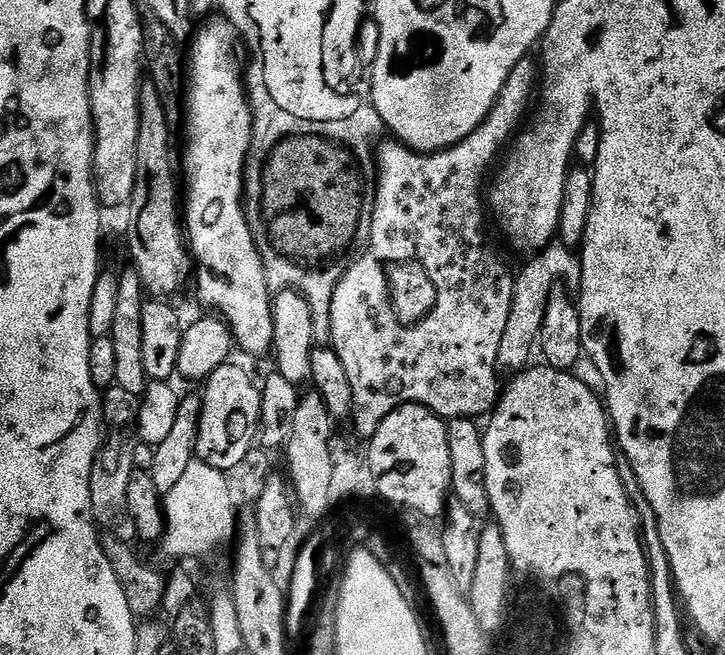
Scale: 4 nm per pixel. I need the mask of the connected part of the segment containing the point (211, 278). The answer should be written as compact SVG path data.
M208 20L191 37L192 49L186 52L186 116L188 112L188 149L184 152L182 172L188 175L186 188L186 240L191 255L200 263L194 280L200 287L198 300L205 309L227 319L235 343L252 356L269 355L274 338L272 317L273 289L264 268L263 256L255 242L245 212L245 164L252 150L252 106L242 75L242 60L236 53L238 33L229 20Z

